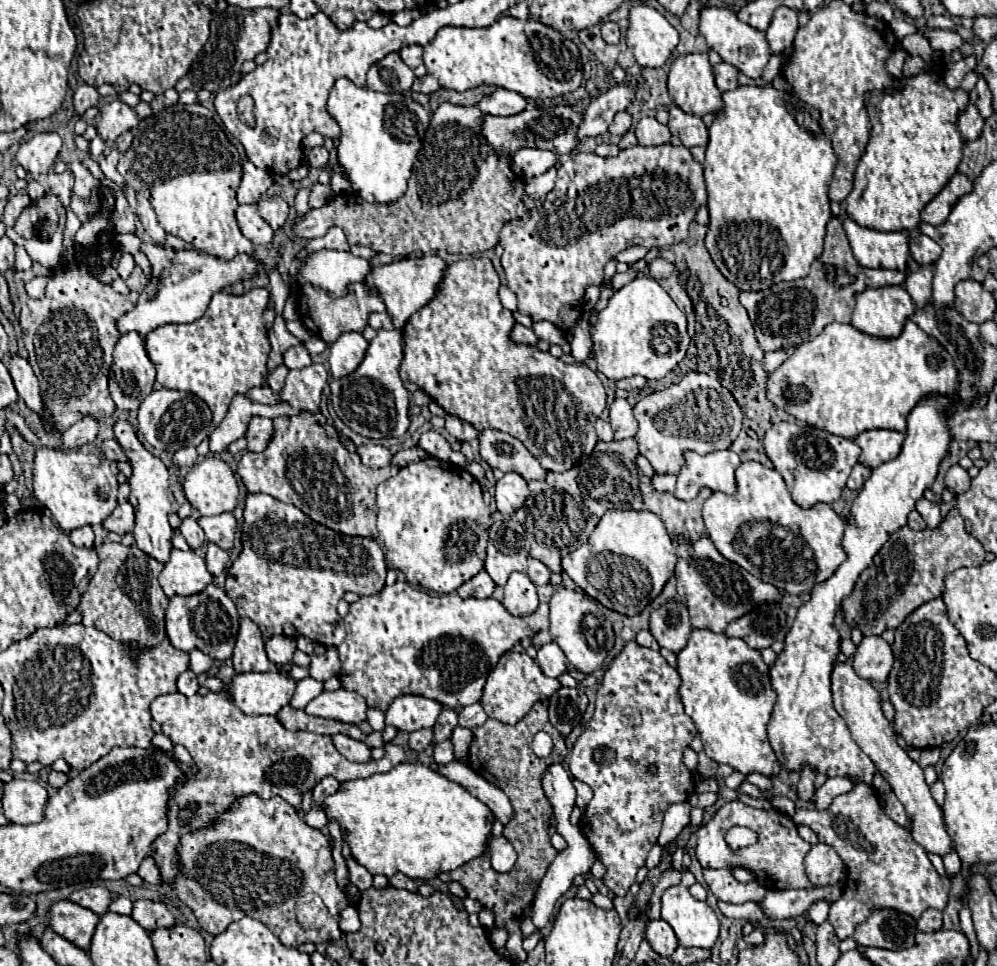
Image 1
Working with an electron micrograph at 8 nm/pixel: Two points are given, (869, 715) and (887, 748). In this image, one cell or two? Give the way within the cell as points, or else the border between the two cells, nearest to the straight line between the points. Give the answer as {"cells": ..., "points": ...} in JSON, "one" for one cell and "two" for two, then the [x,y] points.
{"cells":"one","points":[[881,740]]}

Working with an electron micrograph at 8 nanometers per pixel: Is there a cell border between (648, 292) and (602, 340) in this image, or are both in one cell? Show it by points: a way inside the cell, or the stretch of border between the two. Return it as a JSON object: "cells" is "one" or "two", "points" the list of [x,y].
{"cells":"one","points":[[644,305]]}

